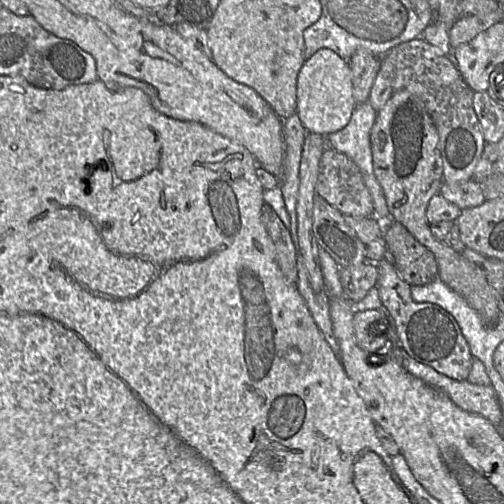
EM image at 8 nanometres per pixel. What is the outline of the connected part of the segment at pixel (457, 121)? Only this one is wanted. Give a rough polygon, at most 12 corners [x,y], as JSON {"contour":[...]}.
{"contour":[[422,37],[382,57],[393,92],[437,129],[443,182],[472,180],[486,141],[475,92]]}

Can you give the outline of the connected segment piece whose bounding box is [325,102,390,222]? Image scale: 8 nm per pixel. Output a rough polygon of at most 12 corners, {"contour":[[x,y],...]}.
{"contour":[[356,104],[349,123],[325,136],[359,168],[381,222],[390,214],[373,169],[377,112]]}

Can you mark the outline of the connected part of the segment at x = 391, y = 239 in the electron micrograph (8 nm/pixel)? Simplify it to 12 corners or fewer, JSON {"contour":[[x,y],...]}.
{"contour":[[397,221],[388,257],[409,285],[439,277],[434,254]]}

